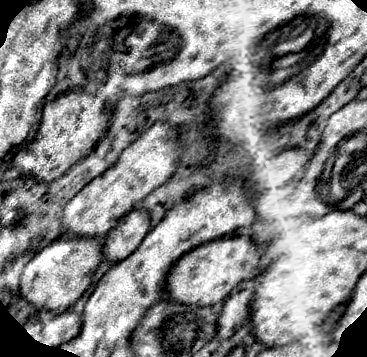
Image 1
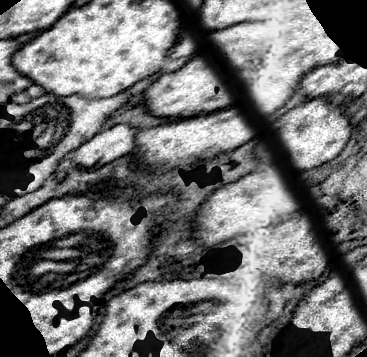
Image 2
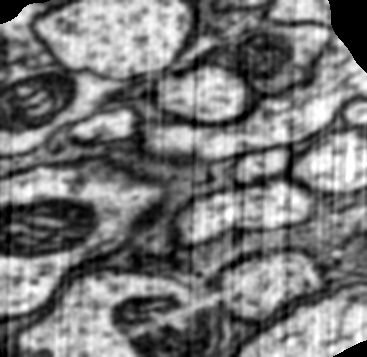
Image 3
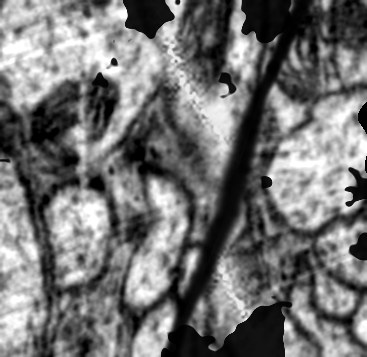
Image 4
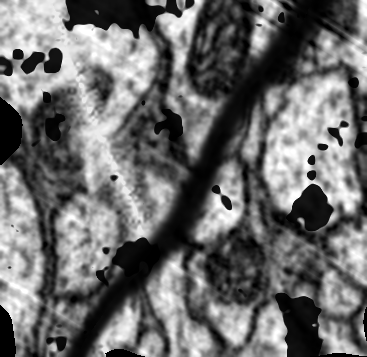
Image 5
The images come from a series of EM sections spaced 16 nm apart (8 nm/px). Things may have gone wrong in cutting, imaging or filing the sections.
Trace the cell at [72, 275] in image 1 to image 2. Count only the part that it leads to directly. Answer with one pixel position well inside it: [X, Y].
[307, 136]

